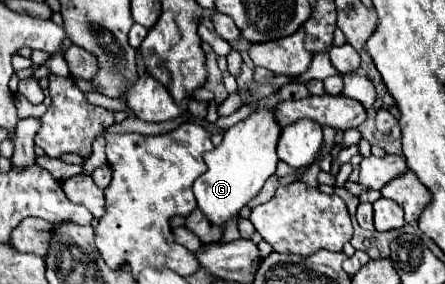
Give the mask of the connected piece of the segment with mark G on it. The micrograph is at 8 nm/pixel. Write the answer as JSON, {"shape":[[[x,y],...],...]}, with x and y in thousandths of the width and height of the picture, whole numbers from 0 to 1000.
{"shape":[[[591,380],[519,444],[506,465],[497,514],[456,549],[465,606],[438,634],[434,676],[443,697],[443,732],[479,796],[506,810],[515,775],[533,768],[542,732],[582,683],[596,634],[618,613],[627,570],[618,542],[627,472],[631,458],[622,458],[622,437],[613,430],[613,415],[604,415],[604,380]]]}

